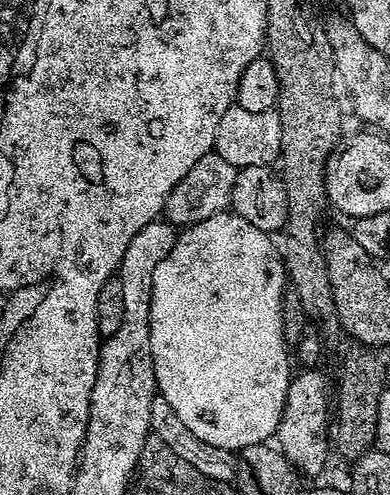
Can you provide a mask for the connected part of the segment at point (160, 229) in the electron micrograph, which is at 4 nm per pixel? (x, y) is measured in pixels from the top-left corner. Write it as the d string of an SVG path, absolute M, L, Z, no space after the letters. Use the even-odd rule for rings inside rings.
M156 220L145 224L145 228L141 232L137 232L137 236L133 236L133 240L129 240L129 248L125 248L125 256L117 271L117 276L121 280L121 289L125 296L125 320L121 320L121 328L117 328L117 332L113 336L102 339L99 348L99 367L97 368L97 380L93 384L93 396L91 397L91 415L89 416L89 424L87 427L91 430L91 438L111 438L111 454L127 454L127 466L132 466L135 462L135 456L138 450L145 444L145 440L151 434L151 409L153 408L153 400L157 397L157 387L155 384L155 369L153 368L153 356L151 355L151 345L149 344L149 320L151 319L151 289L153 288L153 268L157 268L157 264L161 264L161 260L165 260L165 256L169 256L169 252L173 252L173 244L177 237L176 227L172 226L166 220Z

